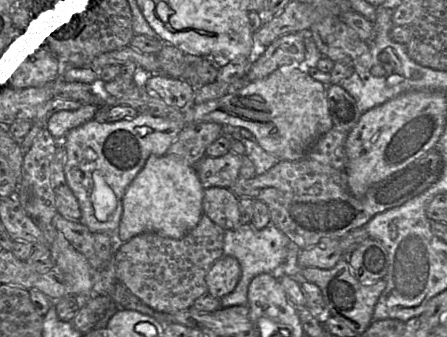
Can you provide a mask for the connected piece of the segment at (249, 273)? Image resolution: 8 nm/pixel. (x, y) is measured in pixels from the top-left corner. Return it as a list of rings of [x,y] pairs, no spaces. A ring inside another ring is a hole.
[[[271,223],[261,230],[251,224],[241,224],[237,229],[224,231],[223,254],[239,261],[241,276],[235,289],[221,298],[221,309],[232,306],[247,306],[248,287],[254,277],[261,274],[285,274],[298,280],[302,268],[298,264],[300,250]]]

